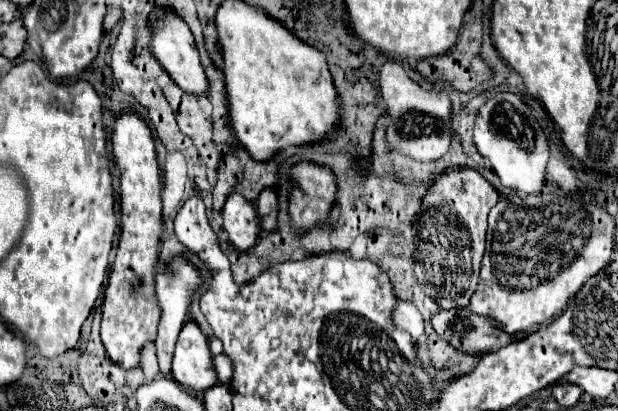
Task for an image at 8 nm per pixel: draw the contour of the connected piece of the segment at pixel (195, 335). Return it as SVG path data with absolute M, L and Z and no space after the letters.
M193 320L185 322L173 354L171 376L185 388L195 392L207 390L217 384L217 374L211 362L207 338Z

